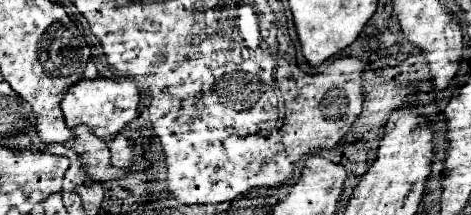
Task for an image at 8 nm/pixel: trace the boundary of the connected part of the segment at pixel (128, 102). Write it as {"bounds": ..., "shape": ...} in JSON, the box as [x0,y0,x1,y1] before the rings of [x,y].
{"bounds":[62,79,140,141],"shape":[[[80,79],[68,89],[68,95],[62,101],[62,113],[66,119],[66,125],[70,129],[76,129],[78,125],[86,125],[92,129],[92,133],[104,141],[114,139],[124,125],[128,125],[138,115],[138,101],[140,93],[138,87],[132,81],[114,81],[114,79]]]}

